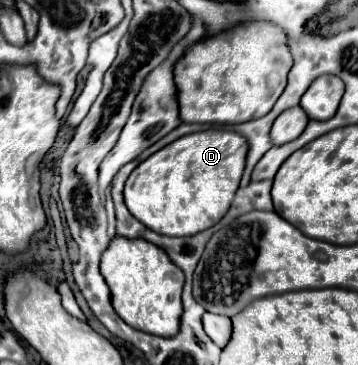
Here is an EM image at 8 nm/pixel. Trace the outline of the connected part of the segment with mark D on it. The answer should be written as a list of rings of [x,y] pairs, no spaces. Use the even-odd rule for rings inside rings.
[[[210,128],[178,138],[132,170],[124,186],[126,206],[142,224],[158,234],[198,234],[218,224],[228,212],[244,172],[246,154],[246,138],[230,130]]]

